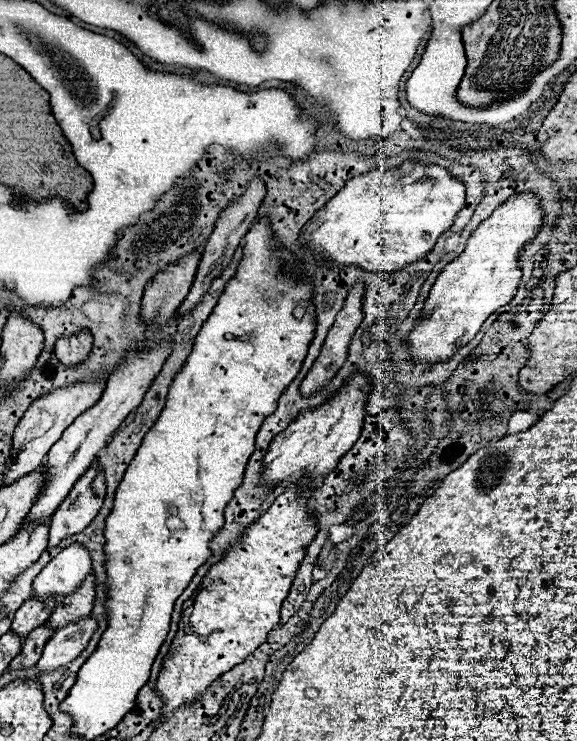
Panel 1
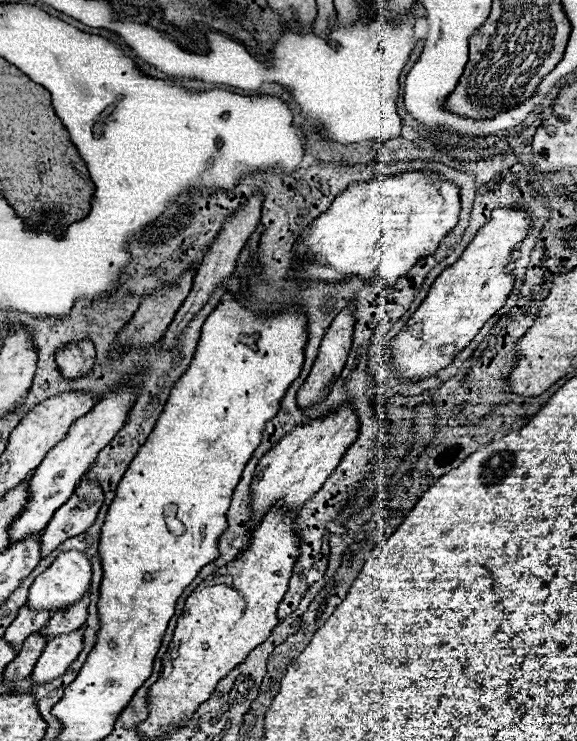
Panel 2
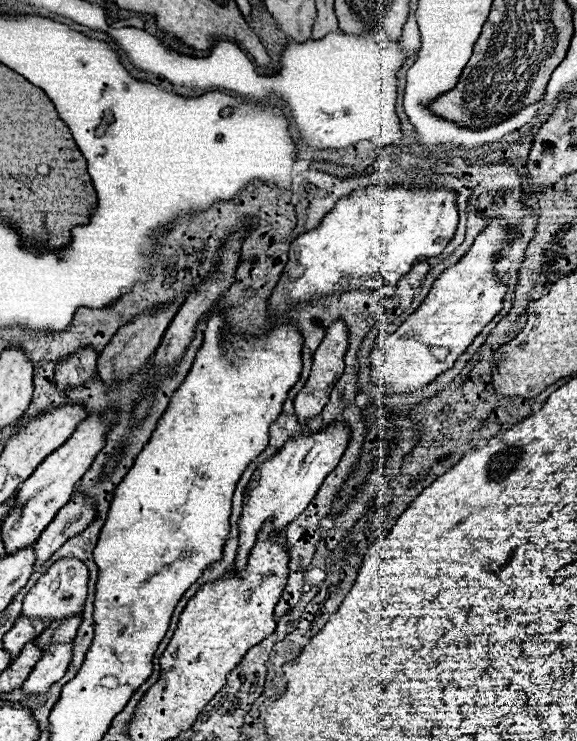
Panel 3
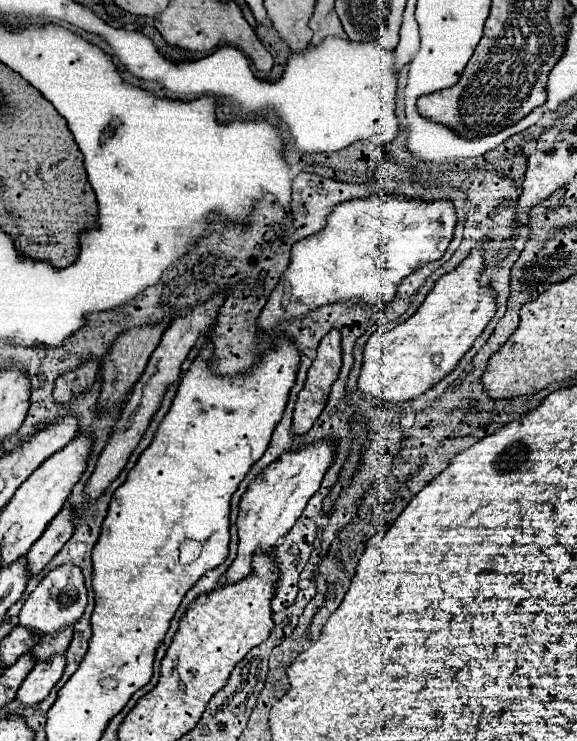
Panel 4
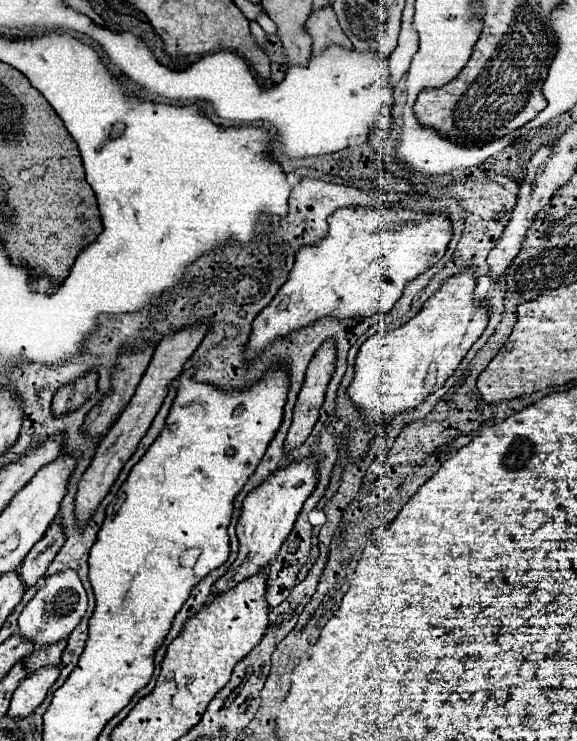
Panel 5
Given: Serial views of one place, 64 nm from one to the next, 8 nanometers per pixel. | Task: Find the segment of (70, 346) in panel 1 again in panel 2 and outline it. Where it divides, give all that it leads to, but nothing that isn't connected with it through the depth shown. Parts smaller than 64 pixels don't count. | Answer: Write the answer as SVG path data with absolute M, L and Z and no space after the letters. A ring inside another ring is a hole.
M80 340L58 348L56 362L64 378L76 378L90 372L90 366L94 364L94 354L94 344L90 340Z

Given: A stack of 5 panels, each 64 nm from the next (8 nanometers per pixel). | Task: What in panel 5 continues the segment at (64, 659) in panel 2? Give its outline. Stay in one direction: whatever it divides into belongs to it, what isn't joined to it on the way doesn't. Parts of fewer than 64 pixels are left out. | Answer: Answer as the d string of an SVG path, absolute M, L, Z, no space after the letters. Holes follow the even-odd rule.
M60 664L44 666L32 672L28 678L24 678L12 696L8 714L12 718L18 718L18 716L28 716L30 712L34 712L34 708L44 702L50 686L56 682L58 676L60 676Z

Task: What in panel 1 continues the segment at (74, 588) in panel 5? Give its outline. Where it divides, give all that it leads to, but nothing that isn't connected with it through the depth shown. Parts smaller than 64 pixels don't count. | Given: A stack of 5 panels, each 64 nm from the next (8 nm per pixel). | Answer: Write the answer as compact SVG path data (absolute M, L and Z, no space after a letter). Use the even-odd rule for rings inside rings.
M70 544L58 552L34 580L36 598L64 598L78 588L78 582L92 570L92 558L82 544Z

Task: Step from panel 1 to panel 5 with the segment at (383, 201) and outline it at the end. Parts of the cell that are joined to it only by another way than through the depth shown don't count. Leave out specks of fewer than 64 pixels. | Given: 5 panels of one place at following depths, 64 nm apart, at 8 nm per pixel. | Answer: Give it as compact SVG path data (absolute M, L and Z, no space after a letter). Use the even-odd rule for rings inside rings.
M400 204L390 206L354 206L340 208L328 218L328 234L318 244L302 246L296 252L296 262L288 274L288 280L272 298L272 302L258 314L252 322L252 336L246 356L254 358L276 338L282 338L302 326L310 326L310 322L334 316L334 318L354 318L354 316L374 316L376 312L388 312L394 308L408 280L416 278L430 266L434 266L446 252L448 242L452 238L452 222L444 212L414 212Z

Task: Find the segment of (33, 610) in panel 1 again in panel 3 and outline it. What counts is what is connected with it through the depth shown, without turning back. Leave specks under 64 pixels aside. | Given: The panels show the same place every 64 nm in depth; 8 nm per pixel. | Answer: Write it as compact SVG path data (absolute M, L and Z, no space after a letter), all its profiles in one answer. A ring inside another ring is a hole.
M20 616L16 620L16 624L6 632L4 636L4 650L10 652L12 658L16 658L22 650L22 646L34 638L38 638L38 634L46 628L46 624L40 620L40 618L26 618L26 616Z

